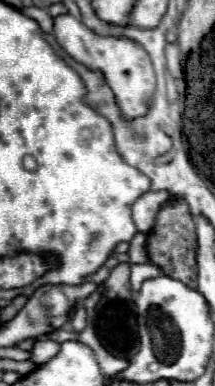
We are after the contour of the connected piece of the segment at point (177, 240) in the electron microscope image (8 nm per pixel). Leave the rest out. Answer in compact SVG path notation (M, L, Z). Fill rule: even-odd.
M181 198L165 202L161 212L169 212L169 214L159 214L153 230L147 234L149 260L153 264L157 264L167 276L183 280L187 286L195 288L197 286L195 284L195 280L197 280L197 260L195 260L195 222L193 222L193 216L191 216L187 204L183 204ZM175 212L183 212L183 218L175 216Z

